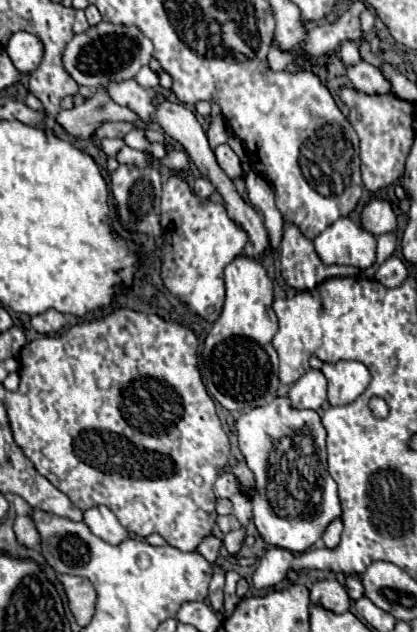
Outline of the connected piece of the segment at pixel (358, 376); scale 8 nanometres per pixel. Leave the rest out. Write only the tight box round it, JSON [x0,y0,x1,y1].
[322,361,370,407]

